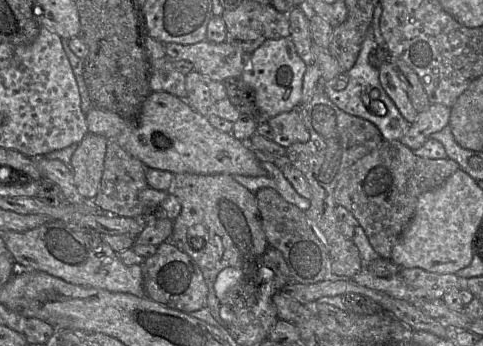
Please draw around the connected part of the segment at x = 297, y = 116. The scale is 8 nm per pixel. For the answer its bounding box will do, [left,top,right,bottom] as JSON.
[268,106,309,148]

